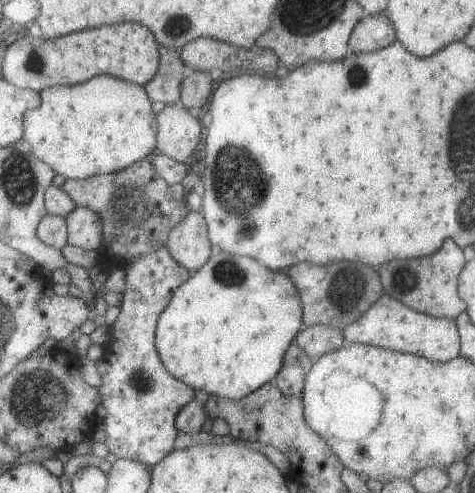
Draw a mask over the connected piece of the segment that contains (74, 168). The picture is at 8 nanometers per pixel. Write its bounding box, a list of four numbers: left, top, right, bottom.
[26,74,157,180]

